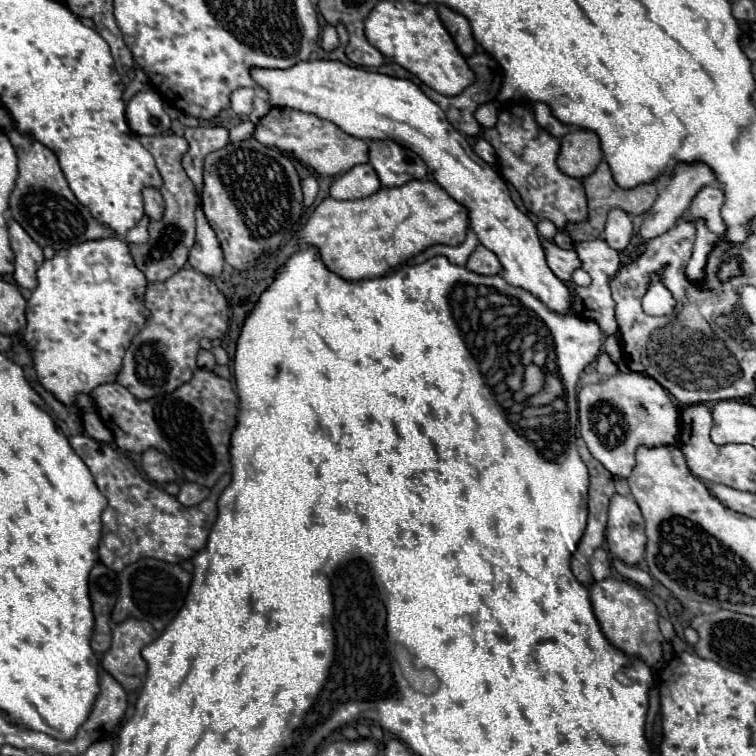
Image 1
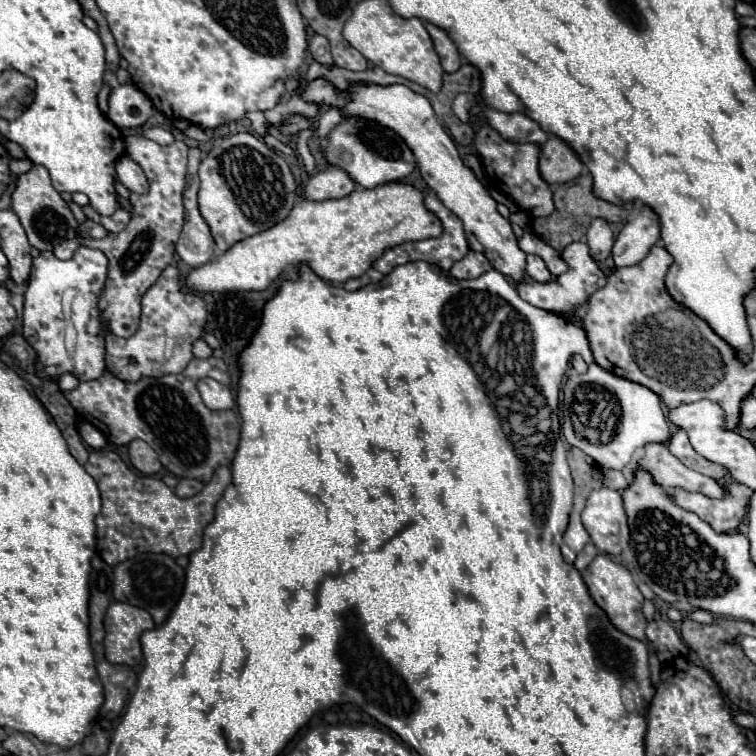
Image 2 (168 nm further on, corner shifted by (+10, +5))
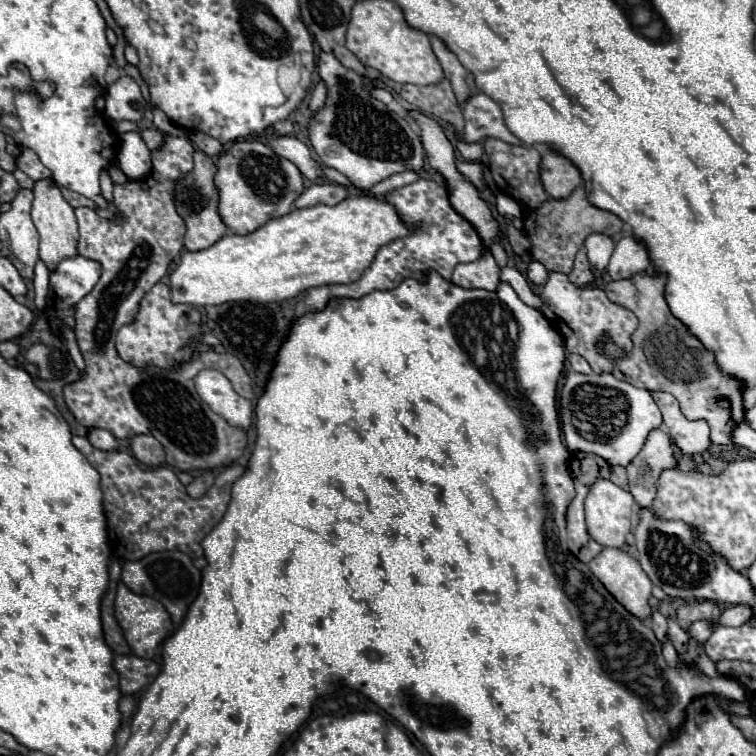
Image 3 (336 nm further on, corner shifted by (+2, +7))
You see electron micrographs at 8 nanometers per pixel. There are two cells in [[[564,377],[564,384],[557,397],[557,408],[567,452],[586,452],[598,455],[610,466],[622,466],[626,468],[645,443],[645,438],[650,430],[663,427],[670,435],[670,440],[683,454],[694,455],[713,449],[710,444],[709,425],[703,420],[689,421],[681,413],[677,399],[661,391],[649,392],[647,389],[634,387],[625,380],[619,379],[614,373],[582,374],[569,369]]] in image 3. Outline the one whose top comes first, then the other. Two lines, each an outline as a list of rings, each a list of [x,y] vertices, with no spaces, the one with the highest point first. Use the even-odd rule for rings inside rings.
[[[569,369],[557,397],[557,408],[567,452],[598,455],[610,466],[626,468],[645,443],[650,430],[662,427],[662,413],[652,392],[634,387],[614,373],[582,374]]]
[[[661,391],[652,392],[653,400],[657,407],[662,413],[662,427],[670,435],[670,440],[675,447],[677,447],[683,454],[694,455],[703,454],[703,452],[711,451],[713,449],[712,444],[710,444],[710,429],[709,425],[703,420],[689,421],[681,413],[680,405],[678,405],[677,399],[670,395],[670,393],[665,393]]]

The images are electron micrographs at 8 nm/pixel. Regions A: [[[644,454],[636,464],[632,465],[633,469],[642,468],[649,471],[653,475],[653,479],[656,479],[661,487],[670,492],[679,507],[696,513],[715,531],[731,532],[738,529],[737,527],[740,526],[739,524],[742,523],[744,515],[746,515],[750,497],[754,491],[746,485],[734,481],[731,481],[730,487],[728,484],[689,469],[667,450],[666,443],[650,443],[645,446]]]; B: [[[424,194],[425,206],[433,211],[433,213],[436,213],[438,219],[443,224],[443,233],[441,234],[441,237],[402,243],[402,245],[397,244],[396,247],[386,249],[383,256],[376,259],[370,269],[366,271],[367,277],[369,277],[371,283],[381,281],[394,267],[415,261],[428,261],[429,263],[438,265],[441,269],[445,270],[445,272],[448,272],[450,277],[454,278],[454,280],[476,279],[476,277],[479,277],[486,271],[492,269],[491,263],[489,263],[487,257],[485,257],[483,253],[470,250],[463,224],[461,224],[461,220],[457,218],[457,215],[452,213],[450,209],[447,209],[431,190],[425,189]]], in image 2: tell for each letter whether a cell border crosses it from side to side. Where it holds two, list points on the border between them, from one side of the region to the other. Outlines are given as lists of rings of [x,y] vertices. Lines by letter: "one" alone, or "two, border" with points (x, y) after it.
A: two, border (725, 484), (725, 494), (720, 498), (710, 498), (701, 492), (678, 487), (669, 491)
B: two, border (470, 250), (458, 260), (449, 271)

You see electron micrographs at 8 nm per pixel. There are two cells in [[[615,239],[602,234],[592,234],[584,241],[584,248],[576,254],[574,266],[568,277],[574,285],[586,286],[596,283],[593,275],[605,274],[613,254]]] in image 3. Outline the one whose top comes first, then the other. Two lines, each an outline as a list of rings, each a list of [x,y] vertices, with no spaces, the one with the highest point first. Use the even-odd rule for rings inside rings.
[[[592,234],[587,236],[584,241],[584,251],[590,268],[599,274],[605,274],[606,267],[609,264],[610,257],[613,254],[615,239],[602,234]]]
[[[581,248],[576,254],[573,269],[569,272],[568,277],[574,285],[586,286],[596,283],[593,275],[596,276],[596,273],[590,268],[586,252],[584,248]]]

